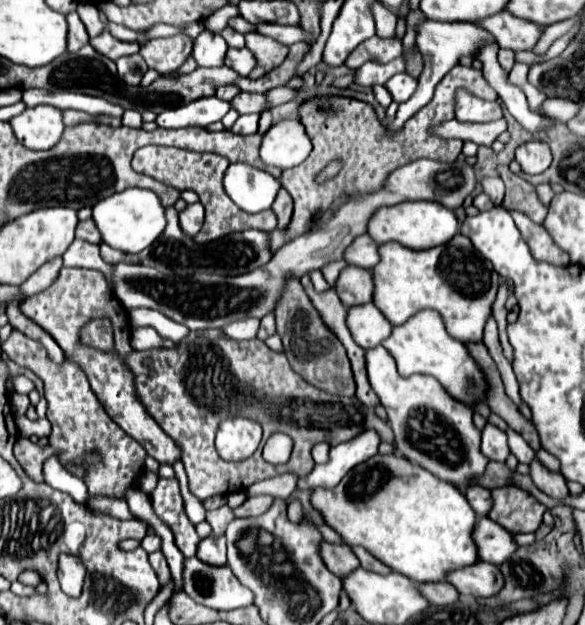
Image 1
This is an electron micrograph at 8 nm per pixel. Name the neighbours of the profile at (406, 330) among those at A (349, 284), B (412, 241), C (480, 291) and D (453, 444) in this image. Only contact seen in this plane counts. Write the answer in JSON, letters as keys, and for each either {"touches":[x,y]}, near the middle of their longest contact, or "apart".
{"A":"apart","B":"apart","C":{"touches":[442,320]},"D":{"touches":[425,374]}}

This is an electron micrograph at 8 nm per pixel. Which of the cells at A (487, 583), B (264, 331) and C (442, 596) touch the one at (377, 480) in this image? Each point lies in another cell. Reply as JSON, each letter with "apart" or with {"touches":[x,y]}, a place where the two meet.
{"A":{"touches":[461,568]},"B":"apart","C":{"touches":[432,582]}}

